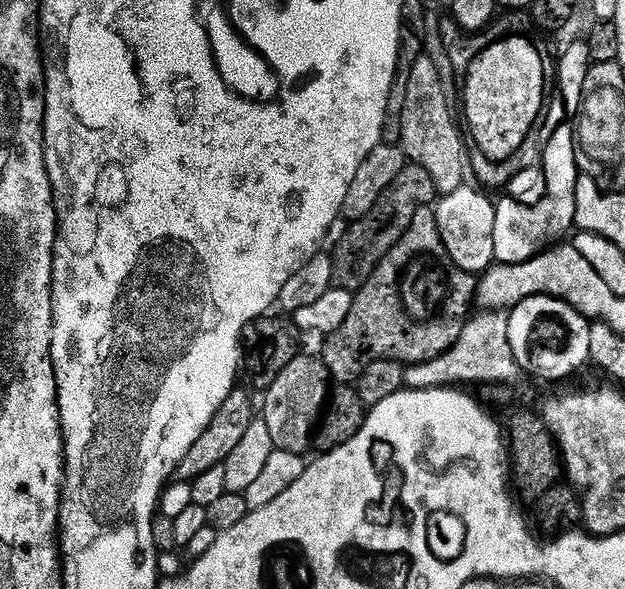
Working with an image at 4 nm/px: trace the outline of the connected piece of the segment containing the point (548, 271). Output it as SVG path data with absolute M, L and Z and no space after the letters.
M575 245L558 246L524 264L514 266L508 264L504 266L493 265L492 268L483 273L477 283L475 303L481 311L507 311L513 309L519 302L528 299L530 296L551 296L568 303L577 312L584 315L584 308L588 308L588 304L584 304L584 296L588 296L588 288L592 288L592 276L598 276L598 272L578 252Z

